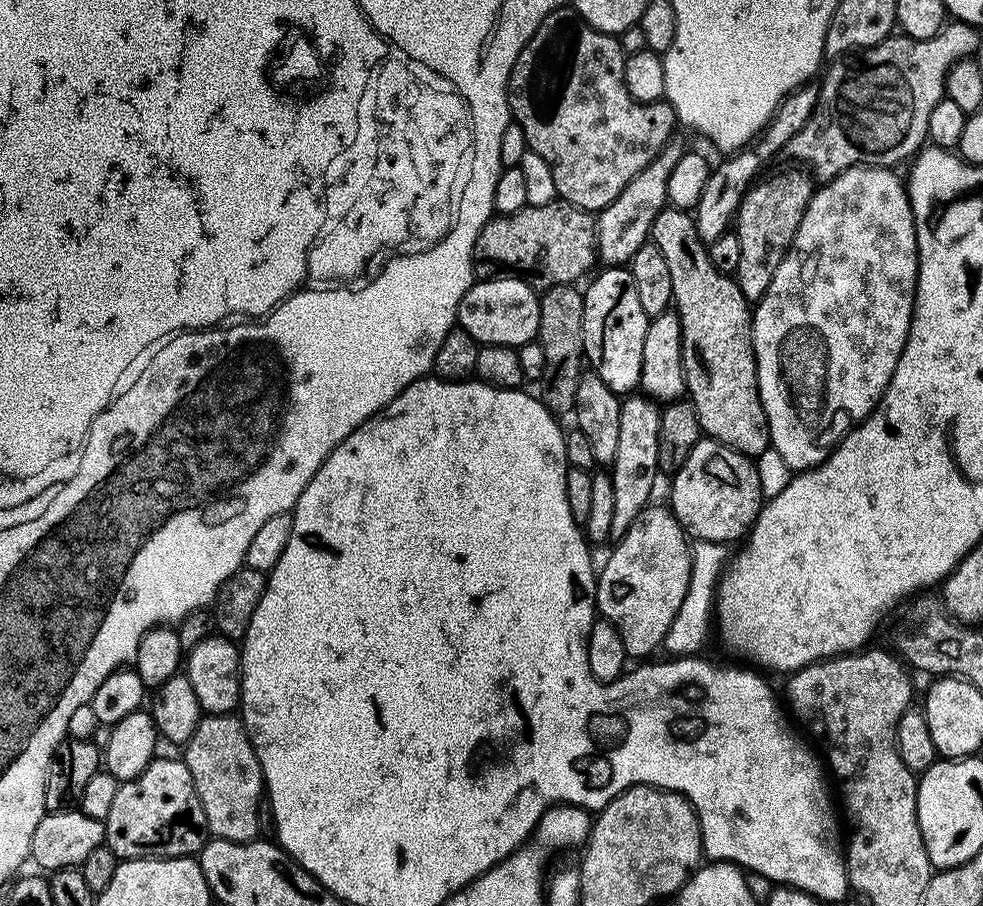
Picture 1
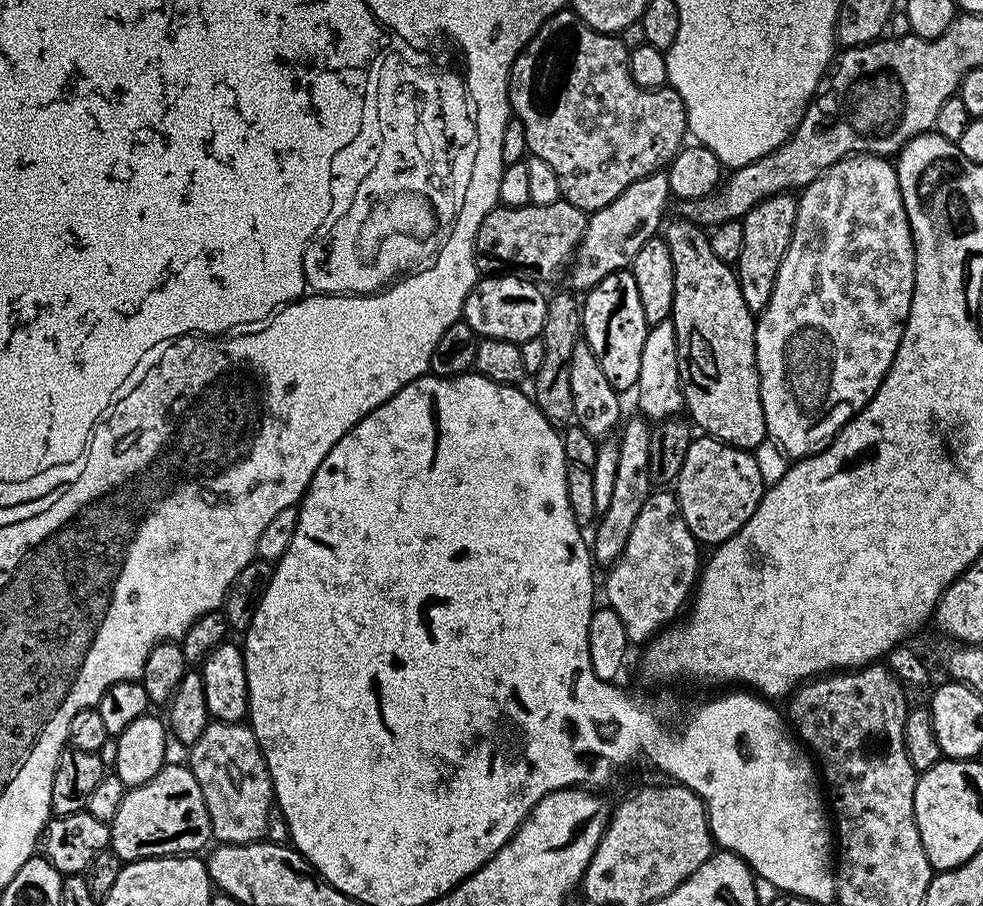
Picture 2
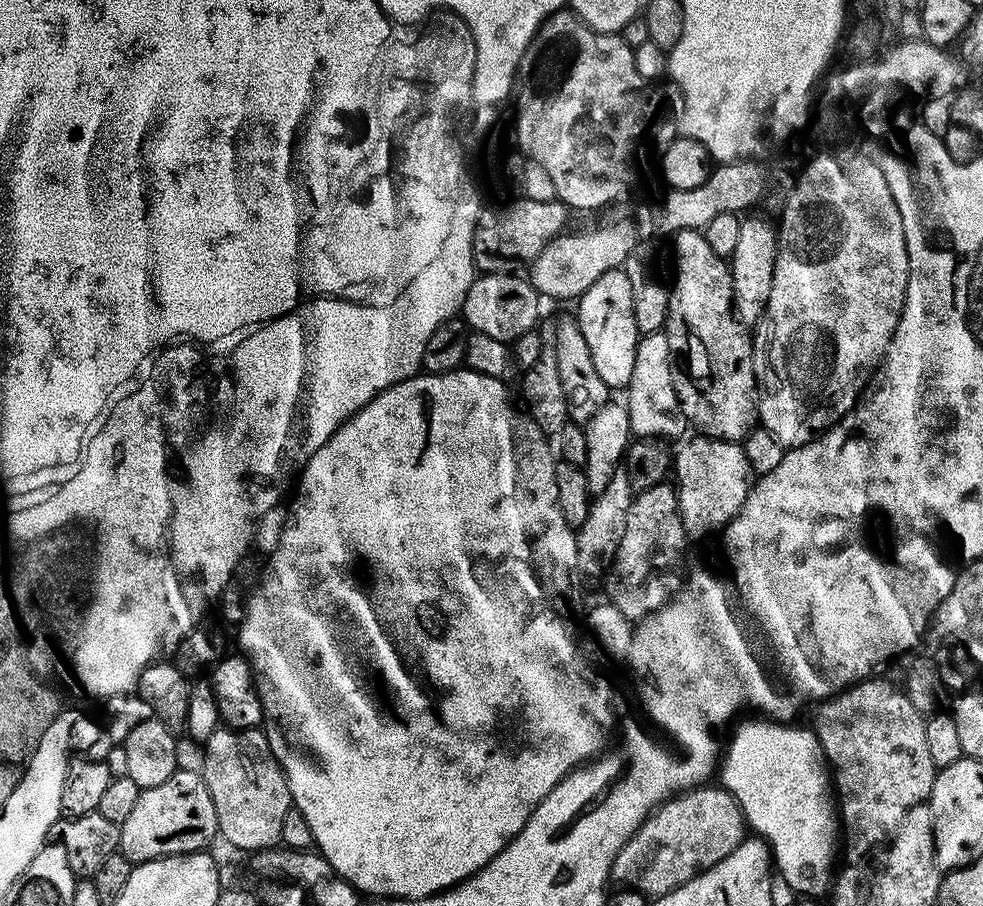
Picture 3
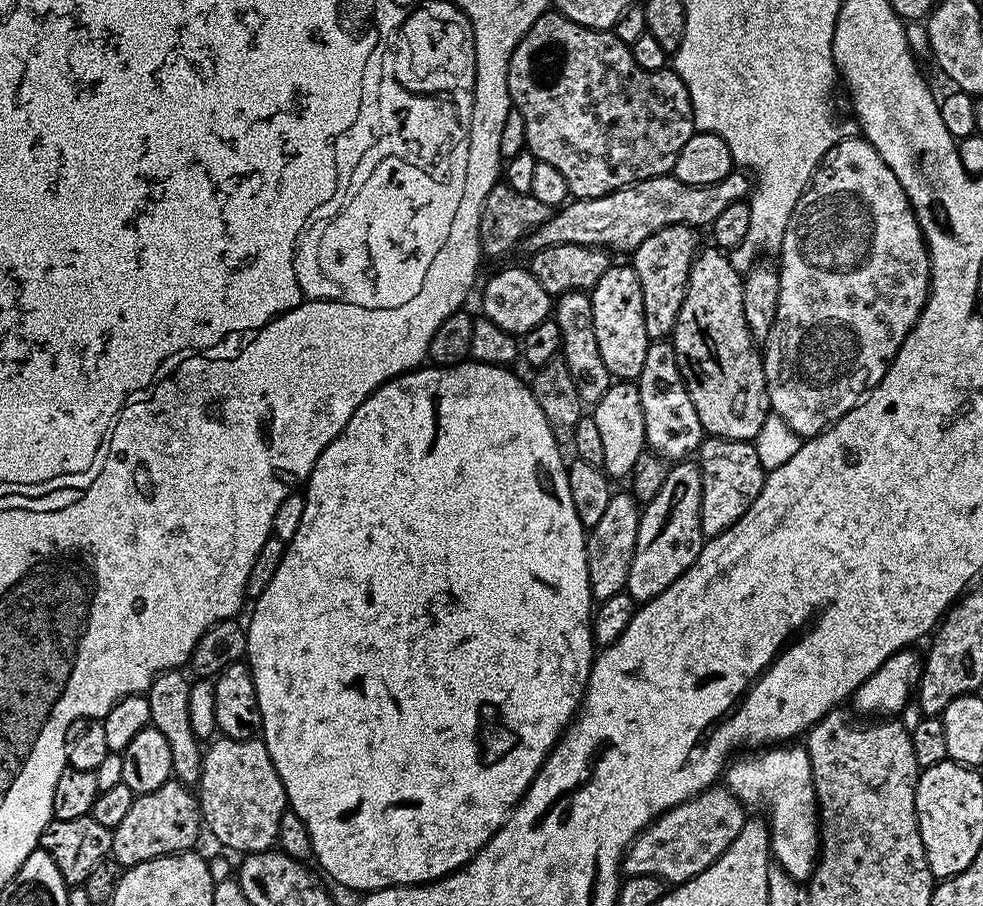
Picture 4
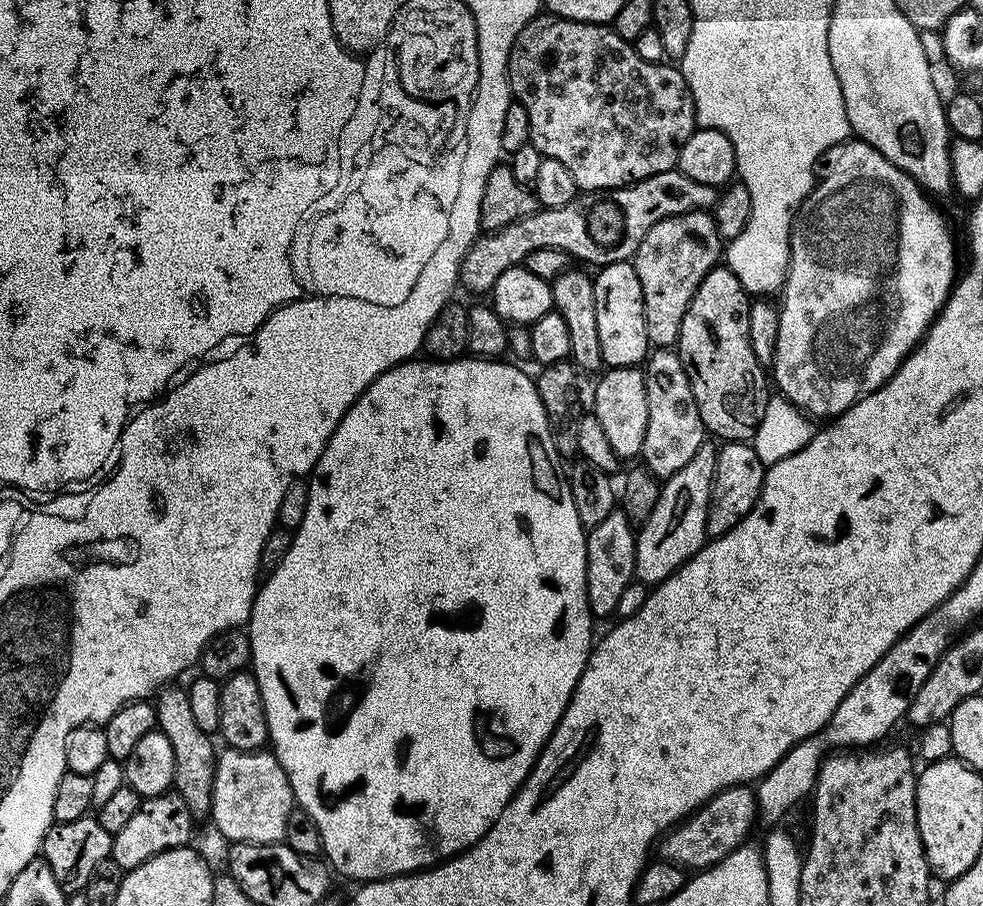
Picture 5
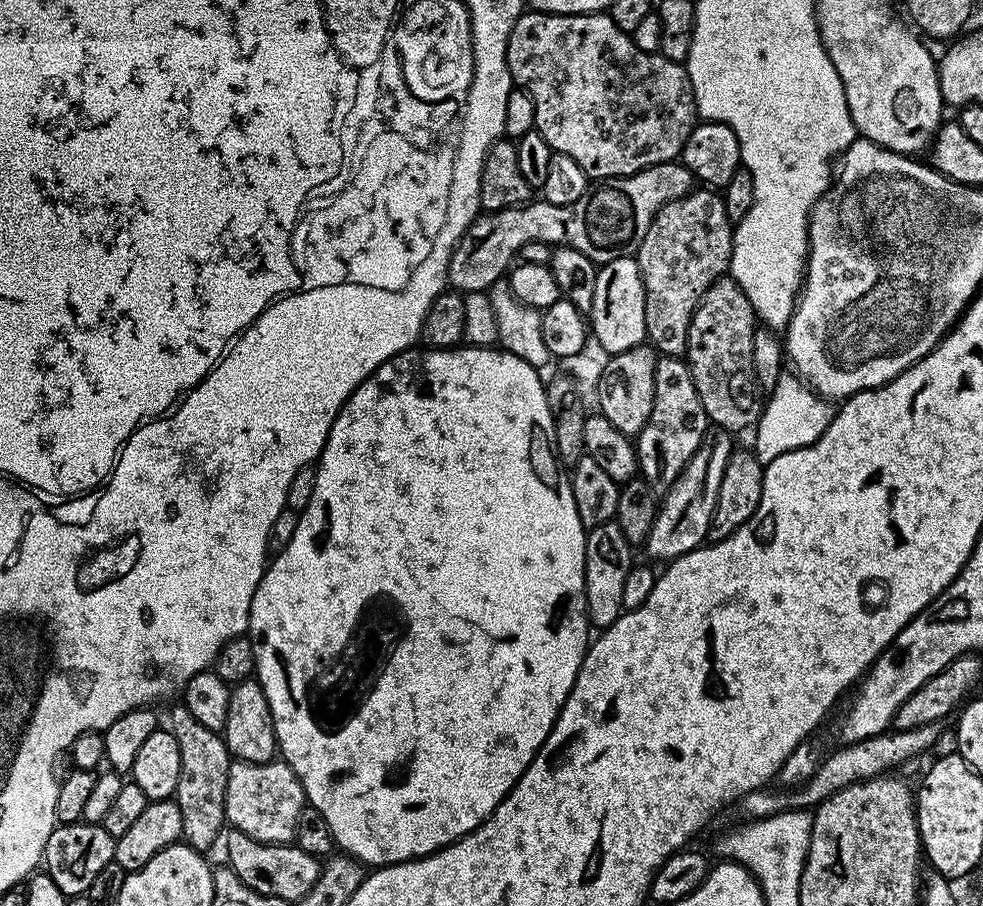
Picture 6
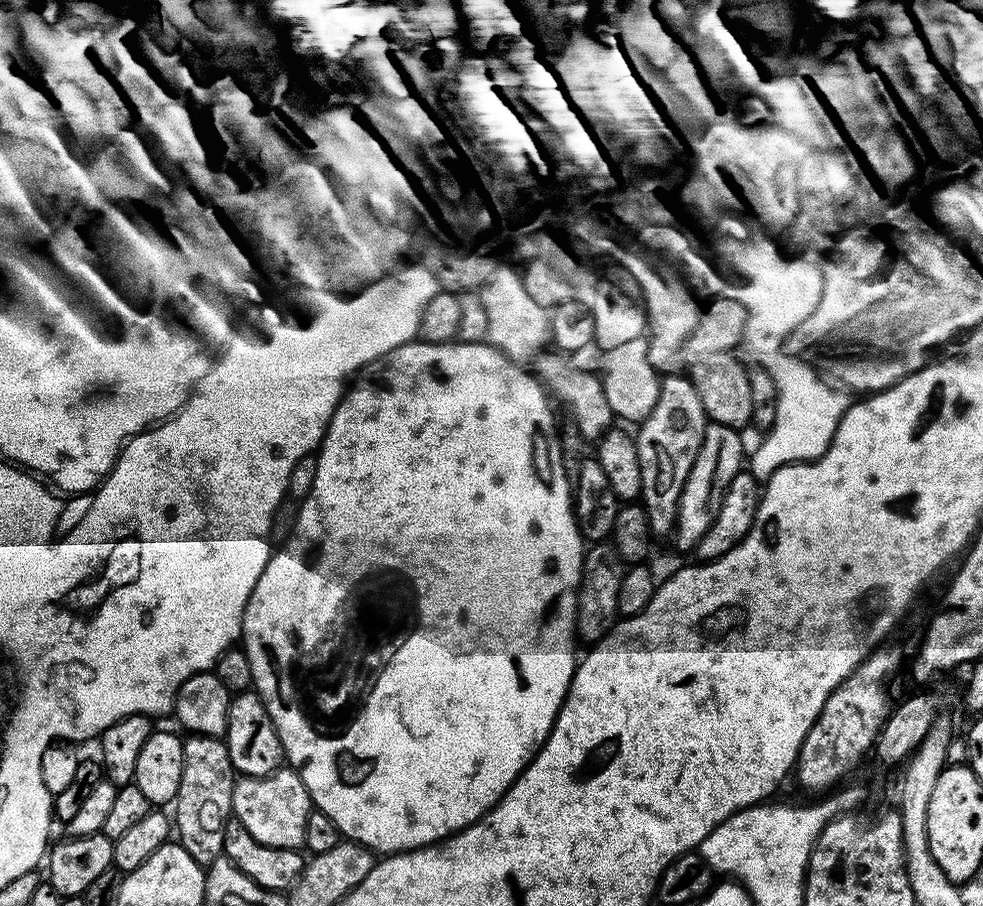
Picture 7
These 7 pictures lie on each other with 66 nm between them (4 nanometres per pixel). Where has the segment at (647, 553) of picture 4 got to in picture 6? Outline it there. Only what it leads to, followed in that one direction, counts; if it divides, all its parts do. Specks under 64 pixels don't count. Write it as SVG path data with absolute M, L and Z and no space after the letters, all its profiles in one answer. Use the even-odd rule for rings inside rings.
M723 430L709 431L704 437L704 443L690 458L680 477L663 493L658 504L656 521L646 541L646 549L648 548L654 559L671 562L705 543L716 509L718 490L722 486L722 474L734 451L732 440L733 437Z

